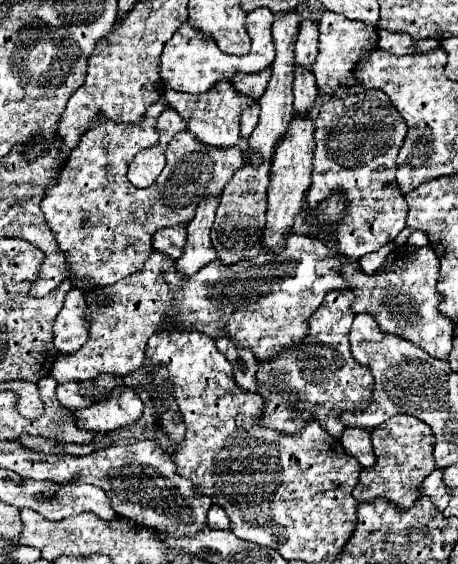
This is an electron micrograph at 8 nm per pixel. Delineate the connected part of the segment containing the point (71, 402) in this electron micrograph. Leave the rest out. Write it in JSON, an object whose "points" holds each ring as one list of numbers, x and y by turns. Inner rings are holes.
{"points":[[68,381,68,383,58,385,56,387,56,397,70,411,80,411,80,409,86,409,86,407,90,407,94,403,92,397,86,397,86,395,80,393,78,381]]}

